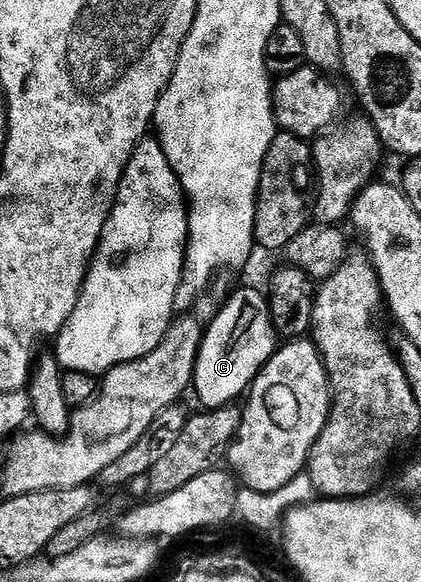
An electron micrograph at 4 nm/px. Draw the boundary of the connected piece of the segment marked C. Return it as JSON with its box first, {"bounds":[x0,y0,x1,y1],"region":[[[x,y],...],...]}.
{"bounds":[193,289,279,410],"region":[[[260,289],[232,291],[226,301],[227,304],[222,305],[206,325],[195,360],[193,392],[195,390],[199,395],[202,407],[207,410],[234,405],[235,399],[250,389],[263,365],[279,346],[279,338],[271,322],[270,304]]]}

